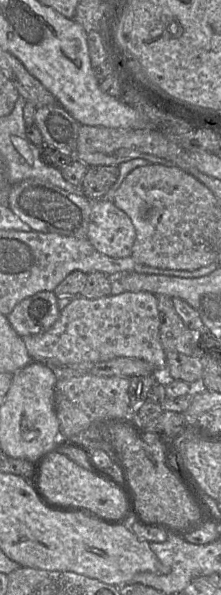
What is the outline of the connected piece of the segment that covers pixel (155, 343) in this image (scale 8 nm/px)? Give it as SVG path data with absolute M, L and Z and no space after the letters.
M124 291L97 299L76 296L47 331L22 337L33 361L46 365L102 362L116 357L142 359L165 374L166 353L160 342L157 296L150 292Z

